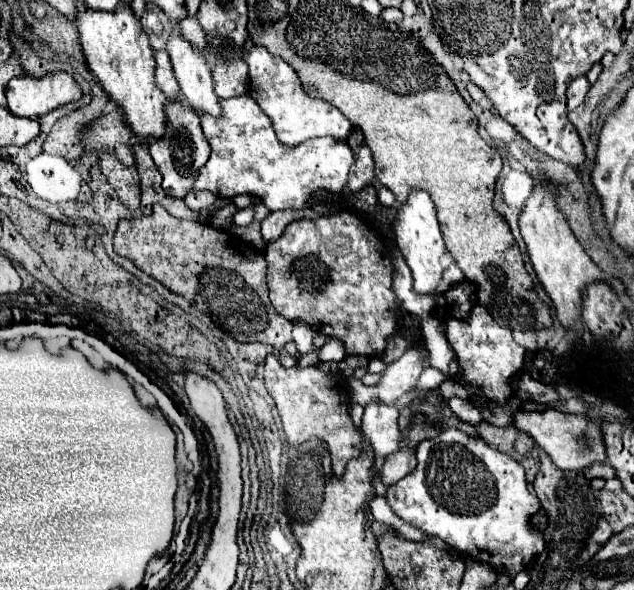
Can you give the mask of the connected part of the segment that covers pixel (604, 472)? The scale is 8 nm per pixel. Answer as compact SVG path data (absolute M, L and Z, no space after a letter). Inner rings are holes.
M593 464L593 468L583 470L589 478L615 478L615 470L609 464Z

